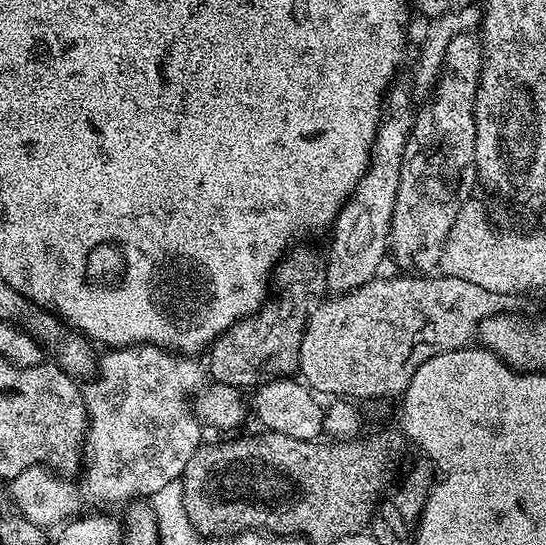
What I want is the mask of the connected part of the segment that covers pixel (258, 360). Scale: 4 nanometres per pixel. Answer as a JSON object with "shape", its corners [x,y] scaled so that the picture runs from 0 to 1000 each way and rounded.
{"shape":[[[531,453],[507,481],[496,508],[496,541],[471,572],[462,572],[381,633],[381,688],[399,705],[440,716],[465,714],[487,697],[529,694],[546,681],[551,613],[566,576],[597,541],[595,477],[573,455]]]}

